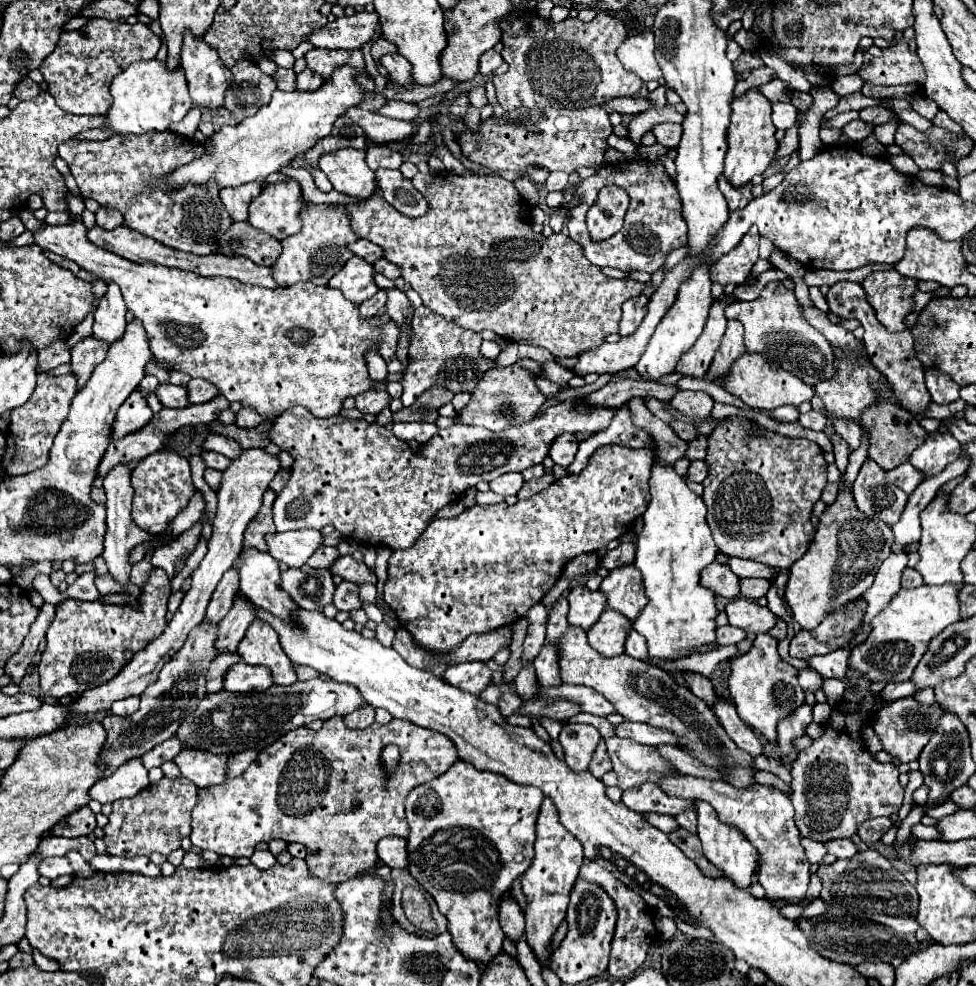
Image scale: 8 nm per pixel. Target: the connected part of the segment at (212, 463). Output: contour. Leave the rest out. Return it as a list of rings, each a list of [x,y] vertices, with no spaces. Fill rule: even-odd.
[[[203,451],[203,453],[201,453],[201,457],[203,457],[205,465],[207,465],[207,467],[211,467],[211,469],[219,469],[219,471],[223,471],[223,467],[225,467],[225,465],[229,465],[229,459],[227,459],[227,457],[223,457],[221,453]]]

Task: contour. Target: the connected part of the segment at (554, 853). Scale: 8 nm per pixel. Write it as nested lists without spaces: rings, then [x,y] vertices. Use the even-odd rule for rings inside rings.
[[[551,799],[543,801],[539,819],[537,819],[537,841],[535,841],[535,859],[525,871],[521,885],[527,899],[525,909],[525,937],[529,947],[533,949],[535,957],[543,967],[549,967],[549,959],[553,955],[551,939],[559,927],[559,923],[565,919],[565,911],[569,905],[569,893],[573,883],[577,881],[579,867],[583,863],[583,847],[577,841],[577,837],[567,831],[557,815],[557,809],[553,807]]]

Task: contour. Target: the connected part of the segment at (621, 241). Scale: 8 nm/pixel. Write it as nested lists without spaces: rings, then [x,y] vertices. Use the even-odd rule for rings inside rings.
[[[627,159],[623,163],[607,163],[597,169],[595,175],[583,179],[581,183],[575,185],[573,197],[579,199],[579,205],[569,209],[569,219],[567,219],[567,229],[569,237],[575,239],[581,247],[585,257],[599,267],[615,267],[621,271],[645,271],[645,273],[655,273],[663,267],[665,257],[685,245],[685,221],[681,219],[681,199],[677,195],[675,183],[671,181],[669,173],[665,167],[657,161],[635,161]],[[605,185],[617,185],[627,191],[631,205],[625,215],[623,229],[611,235],[609,239],[603,241],[593,241],[585,223],[585,213],[587,209],[595,203],[597,193]]]

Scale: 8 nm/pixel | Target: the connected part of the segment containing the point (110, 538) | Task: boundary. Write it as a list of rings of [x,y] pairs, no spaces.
[[[119,463],[115,465],[103,481],[105,493],[107,493],[107,535],[105,535],[105,563],[109,567],[109,575],[121,583],[123,587],[129,585],[129,573],[131,573],[131,561],[129,561],[129,553],[135,545],[145,543],[151,539],[151,533],[143,531],[141,527],[137,527],[129,515],[131,511],[131,497],[133,497],[133,487],[131,487],[131,469],[129,463]]]

